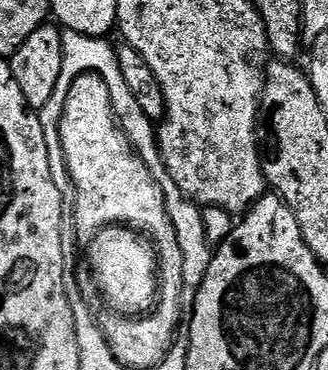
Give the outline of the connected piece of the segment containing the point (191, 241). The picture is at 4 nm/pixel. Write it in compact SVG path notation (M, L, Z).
M64 29L62 32L62 82L70 83L75 77L81 77L83 73L97 73L110 87L110 99L112 109L116 112L116 119L120 122L120 128L127 135L132 148L146 163L150 175L162 187L162 195L166 203L166 211L170 215L170 223L174 223L174 235L178 235L178 244L182 247L182 283L184 284L183 304L190 307L196 301L196 293L202 287L202 279L206 279L206 271L210 271L214 247L206 239L206 227L201 206L191 201L188 196L174 183L170 177L170 171L164 166L160 157L160 138L157 126L142 111L142 106L134 100L134 94L130 87L126 87L126 78L122 75L122 67L118 63L116 54L117 46L111 45L111 40L102 37L82 35L78 31Z

